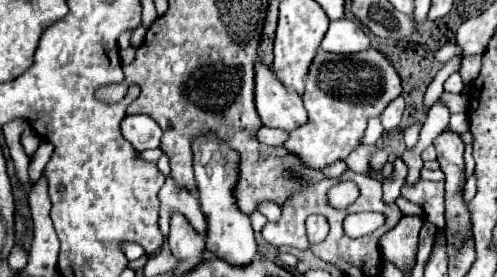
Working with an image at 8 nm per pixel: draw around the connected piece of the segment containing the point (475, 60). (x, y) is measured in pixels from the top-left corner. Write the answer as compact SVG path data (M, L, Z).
M471 55L467 59L463 59L461 63L461 77L465 83L471 83L477 79L477 73L481 71L481 55Z

